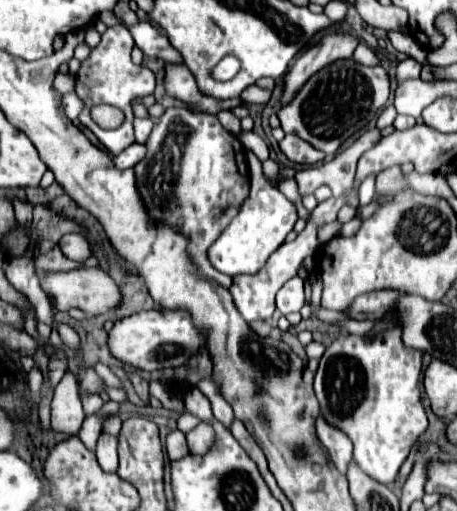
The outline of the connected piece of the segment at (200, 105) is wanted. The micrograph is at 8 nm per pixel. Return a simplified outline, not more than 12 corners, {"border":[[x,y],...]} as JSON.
{"border":[[166,64],[166,92],[196,112],[216,114],[242,104],[200,94],[186,66]]}

